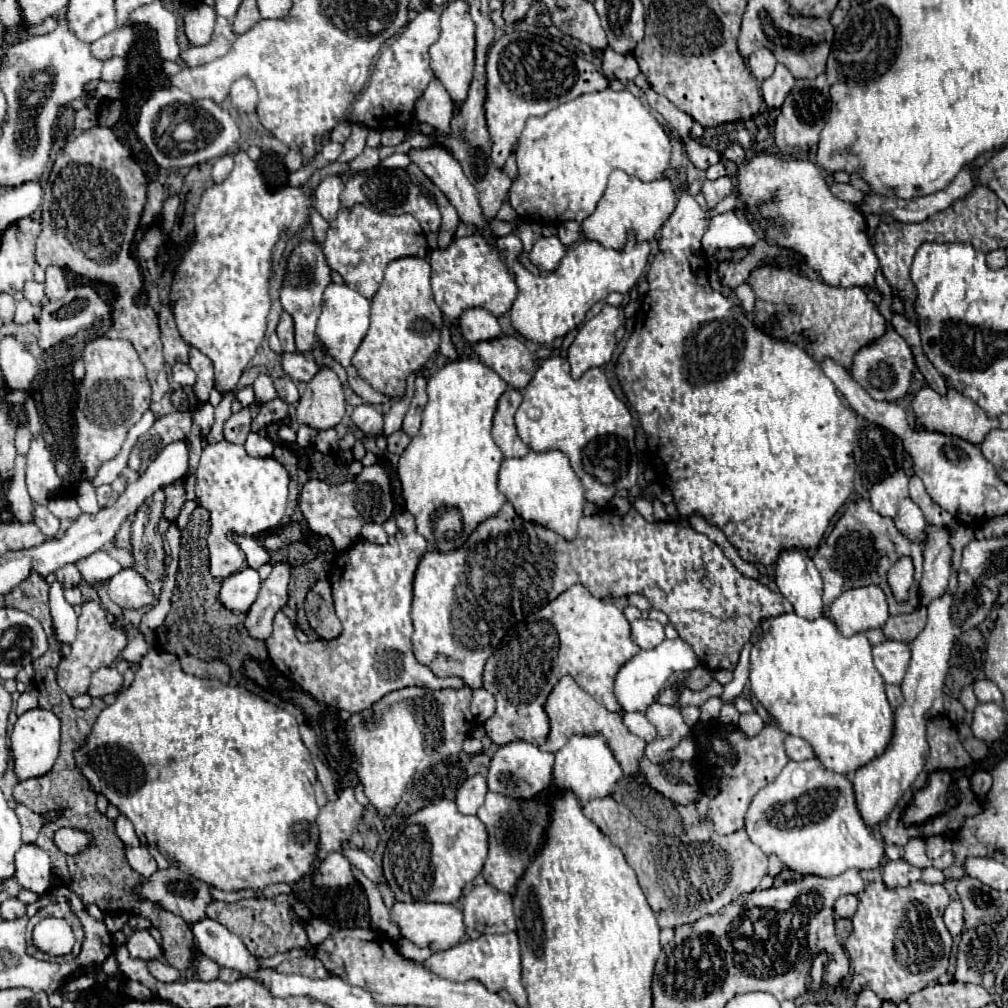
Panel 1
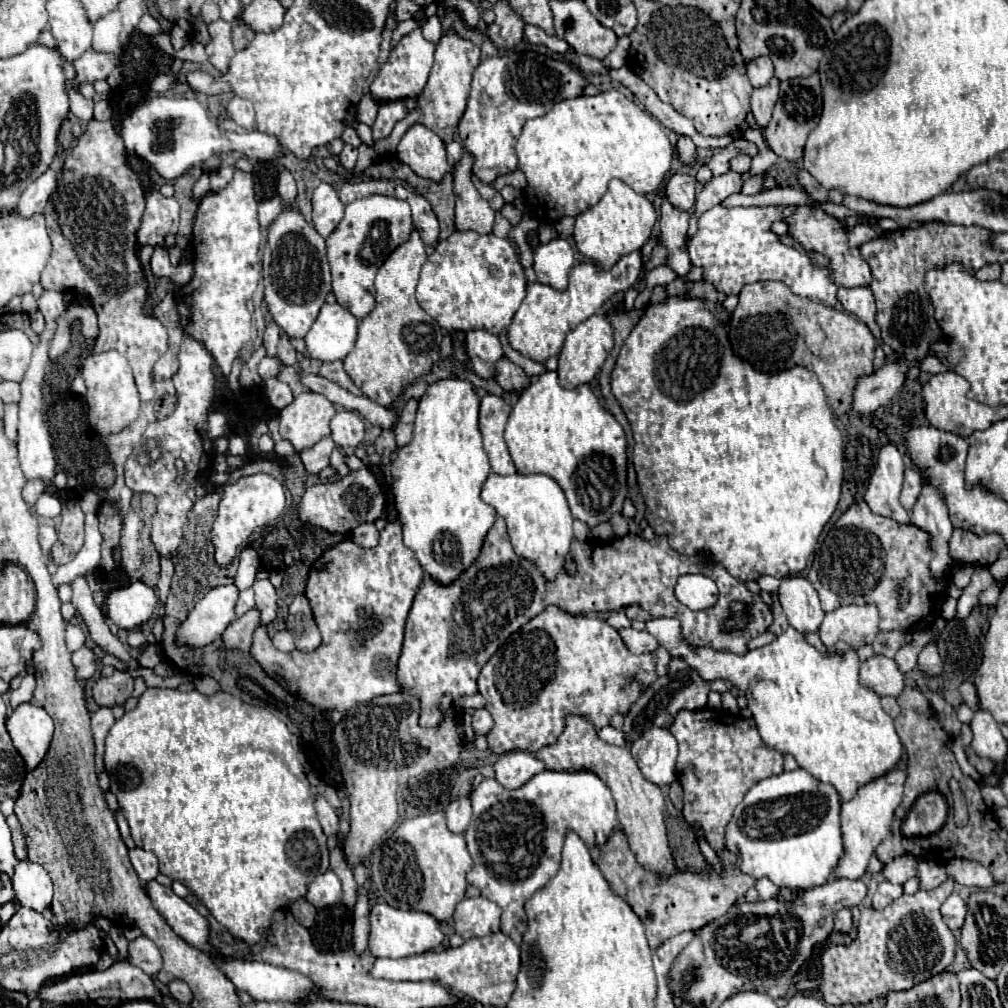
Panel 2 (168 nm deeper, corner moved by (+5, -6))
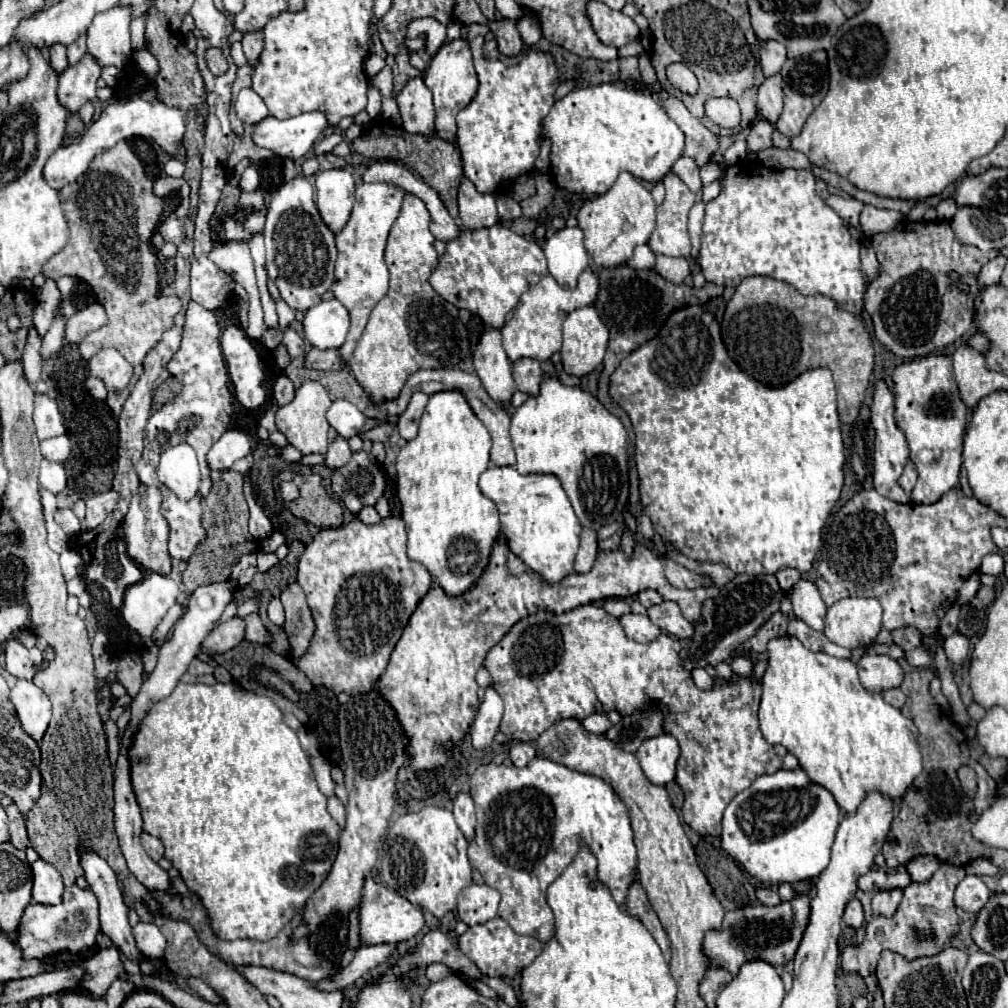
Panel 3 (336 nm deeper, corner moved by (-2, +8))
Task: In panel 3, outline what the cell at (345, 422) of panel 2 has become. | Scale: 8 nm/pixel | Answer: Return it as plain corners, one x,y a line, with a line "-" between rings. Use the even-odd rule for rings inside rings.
335,400
327,410
327,420
343,438
351,438
359,434
365,424
363,412
347,400

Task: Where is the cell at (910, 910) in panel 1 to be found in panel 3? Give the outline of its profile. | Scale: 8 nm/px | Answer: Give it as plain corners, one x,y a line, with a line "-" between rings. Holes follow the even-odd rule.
941,864
941,868
927,882
911,882
903,890
903,900
893,916
873,916
865,930
865,940
857,946
845,946
841,952
841,968
847,974
861,978
875,974
879,956
883,950
893,950
905,960
931,958
947,948
953,936
959,934
959,916
953,904
955,886
965,878
963,866

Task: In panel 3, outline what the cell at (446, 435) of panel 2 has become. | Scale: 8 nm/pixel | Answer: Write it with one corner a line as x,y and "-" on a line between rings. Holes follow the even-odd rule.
443,390
429,396
429,404
419,422
417,438
409,440
397,456
397,496
401,500
401,516
407,526
407,554
411,560
421,562
433,580
451,596
463,594
477,582
481,570
485,570
491,554
491,546
499,536
499,510
497,504
487,498
477,482
489,468
491,436
483,422
475,416
461,390

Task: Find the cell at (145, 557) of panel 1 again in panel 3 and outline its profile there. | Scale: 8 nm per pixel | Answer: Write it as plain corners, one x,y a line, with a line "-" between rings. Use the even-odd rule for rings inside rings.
139,486
139,490
133,494
127,516
123,520
123,532
125,532
125,544
127,544
129,556
145,570
153,570
157,574
167,576
171,572
171,556
167,552
169,526
161,516
159,508
161,508
161,490
151,486

